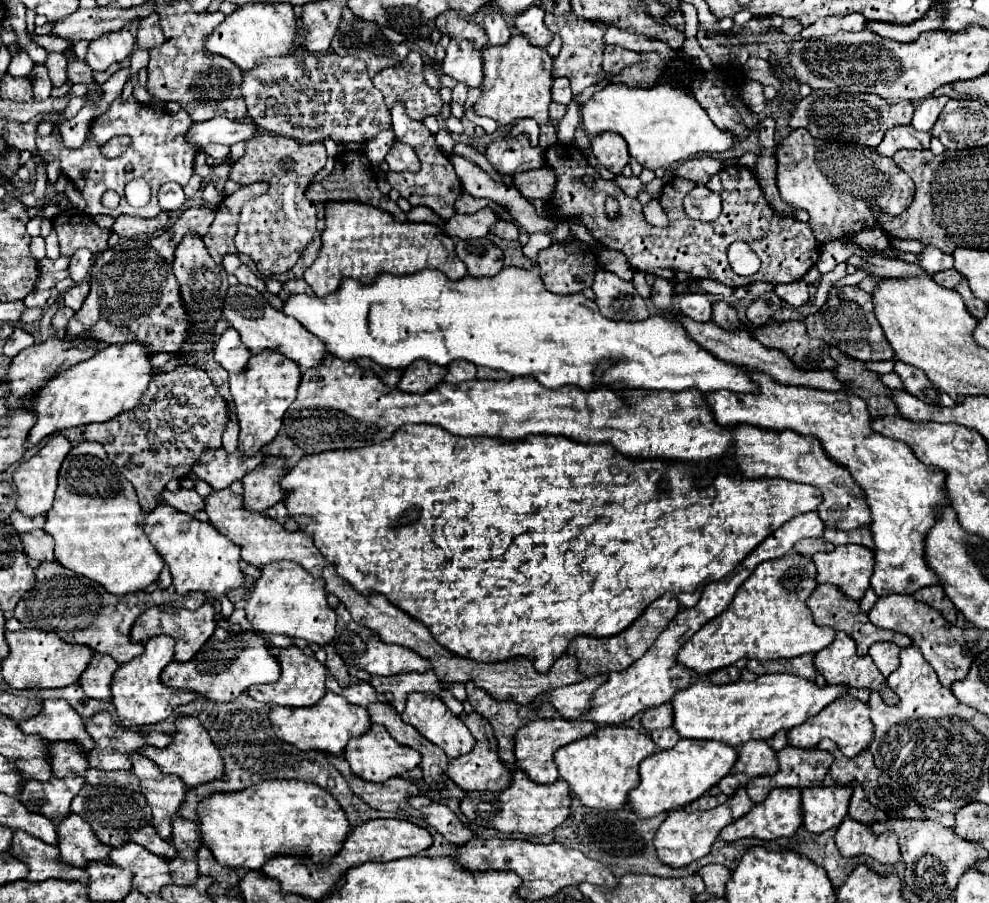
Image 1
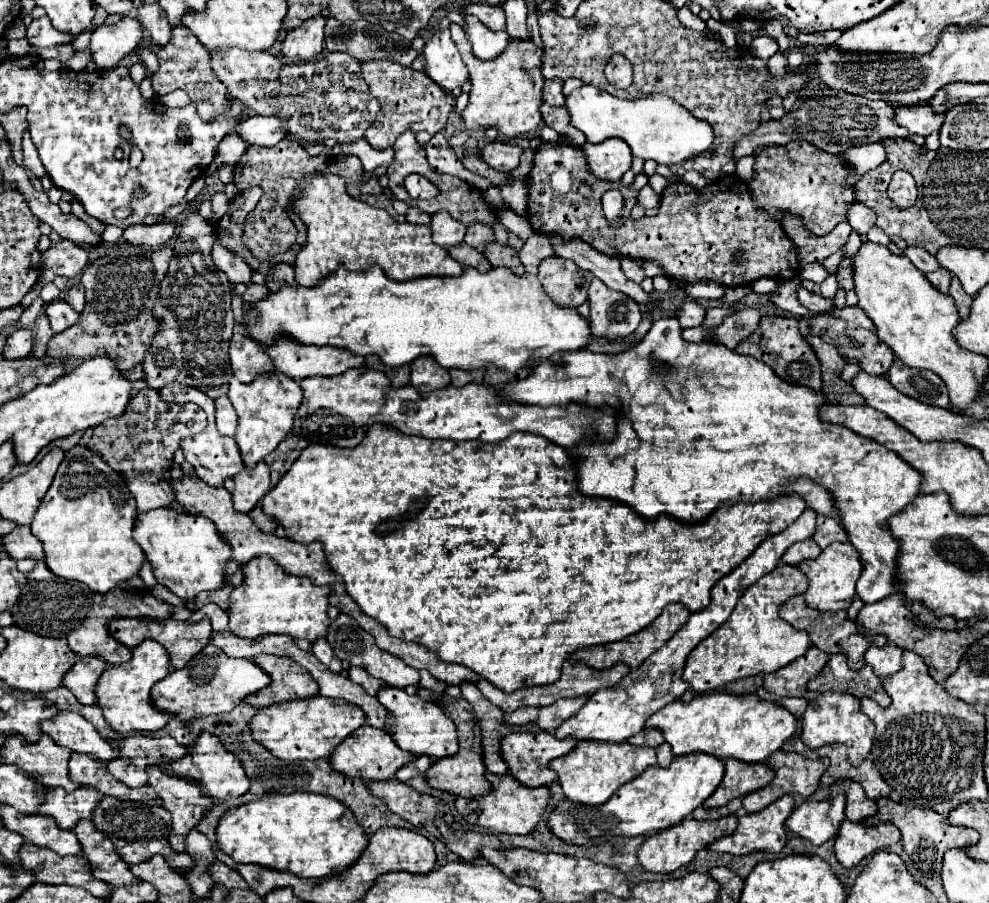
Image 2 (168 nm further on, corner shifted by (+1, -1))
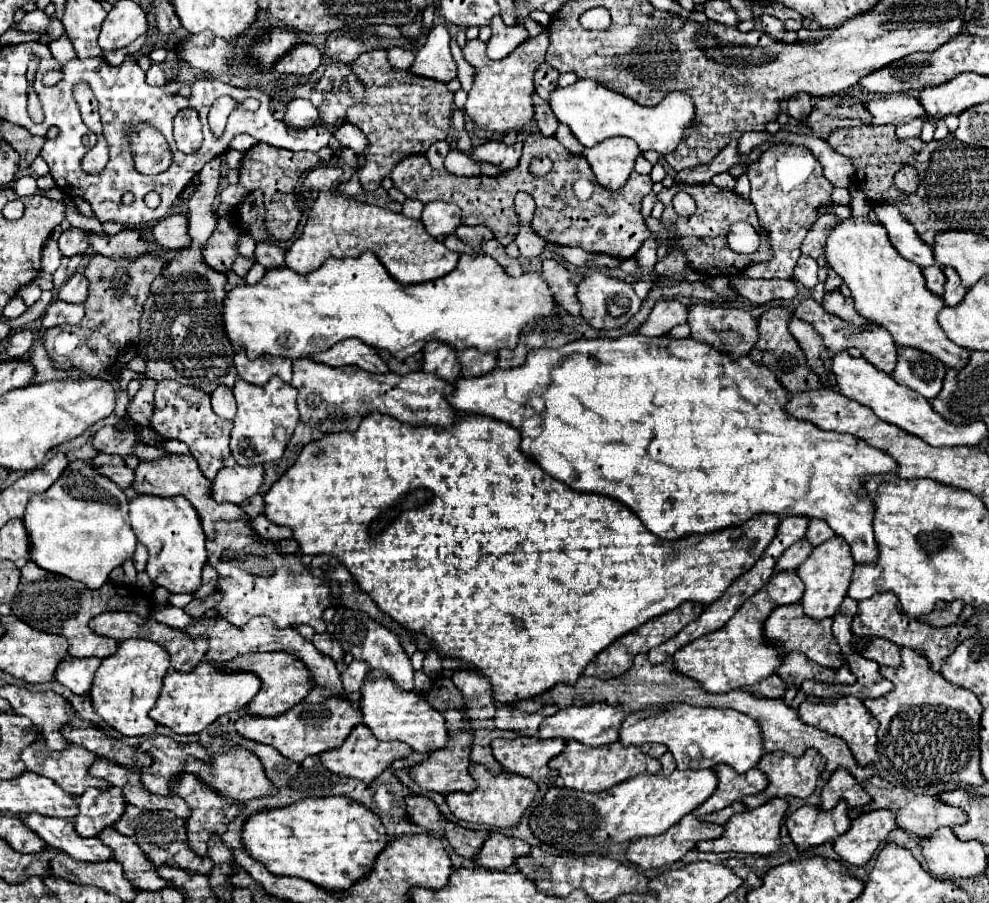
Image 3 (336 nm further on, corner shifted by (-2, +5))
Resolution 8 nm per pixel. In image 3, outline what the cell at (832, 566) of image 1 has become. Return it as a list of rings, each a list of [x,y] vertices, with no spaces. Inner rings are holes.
[[[831,537],[825,543],[813,547],[811,555],[797,569],[797,575],[805,583],[805,593],[801,599],[803,613],[817,621],[821,621],[825,617],[833,617],[835,611],[839,609],[841,601],[847,595],[853,567],[855,567],[855,561],[851,559],[851,549],[841,537]]]

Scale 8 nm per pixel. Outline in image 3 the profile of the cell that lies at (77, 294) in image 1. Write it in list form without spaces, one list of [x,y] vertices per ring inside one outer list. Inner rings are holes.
[[[81,273],[71,275],[57,291],[57,297],[67,303],[83,303],[87,299],[87,279]]]

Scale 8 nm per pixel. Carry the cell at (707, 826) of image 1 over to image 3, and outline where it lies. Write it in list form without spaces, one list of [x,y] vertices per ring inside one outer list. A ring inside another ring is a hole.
[[[689,813],[677,825],[673,825],[669,831],[665,831],[663,835],[657,835],[657,837],[641,837],[639,841],[633,841],[629,845],[629,849],[625,851],[625,857],[629,859],[629,863],[639,865],[641,869],[661,869],[661,867],[669,867],[675,861],[679,861],[699,841],[703,841],[703,839],[715,839],[715,837],[721,837],[721,835],[723,835],[723,827],[721,825],[713,825],[713,823],[699,821],[695,815]]]

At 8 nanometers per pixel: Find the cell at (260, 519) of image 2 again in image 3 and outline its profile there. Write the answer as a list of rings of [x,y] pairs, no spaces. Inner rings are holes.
[[[257,493],[257,495],[253,495],[249,501],[243,501],[243,503],[239,503],[239,507],[249,515],[249,519],[253,521],[259,513],[263,513],[263,497]]]

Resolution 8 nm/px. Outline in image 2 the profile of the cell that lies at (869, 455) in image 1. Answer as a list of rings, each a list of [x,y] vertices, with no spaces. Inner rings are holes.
[[[662,317],[658,319],[652,329],[644,335],[644,339],[630,347],[624,353],[618,355],[608,355],[608,353],[592,353],[592,351],[574,351],[574,353],[564,353],[558,359],[558,365],[554,367],[552,361],[542,361],[534,373],[522,381],[514,381],[508,383],[502,389],[510,399],[516,397],[518,403],[532,403],[532,405],[566,405],[570,401],[576,403],[588,403],[592,407],[600,407],[600,405],[610,405],[616,411],[618,417],[618,433],[616,439],[606,443],[606,441],[588,441],[582,443],[578,449],[574,449],[576,455],[576,467],[578,467],[578,489],[584,495],[594,495],[594,497],[608,497],[620,503],[630,505],[632,509],[636,509],[636,513],[640,513],[646,519],[654,519],[660,513],[666,513],[674,519],[680,521],[702,521],[704,517],[708,517],[720,501],[728,501],[728,503],[736,503],[736,501],[744,501],[744,503],[752,503],[758,499],[774,499],[782,493],[792,493],[788,489],[788,481],[792,477],[800,477],[800,475],[808,475],[810,479],[818,481],[820,485],[824,485],[828,491],[832,491],[832,495],[836,497],[836,507],[840,509],[842,515],[842,527],[848,531],[850,535],[850,543],[858,549],[860,557],[862,557],[862,575],[860,581],[856,583],[856,593],[860,595],[860,599],[864,603],[876,603],[892,593],[898,593],[902,589],[902,581],[898,581],[896,577],[896,557],[900,551],[900,543],[896,541],[896,537],[892,537],[892,531],[888,529],[888,519],[894,517],[896,513],[900,513],[910,501],[914,501],[914,497],[918,497],[922,493],[922,473],[918,473],[912,465],[908,465],[900,455],[894,455],[890,449],[884,449],[884,445],[880,445],[878,441],[872,441],[868,437],[860,437],[858,433],[852,433],[848,427],[844,425],[824,425],[824,421],[820,421],[820,417],[816,417],[816,409],[820,409],[820,405],[832,405],[830,401],[826,401],[826,397],[822,395],[822,391],[814,391],[814,389],[804,389],[802,385],[792,385],[782,381],[780,377],[776,377],[776,373],[764,363],[758,361],[754,357],[746,357],[746,355],[738,355],[736,351],[720,345],[720,343],[690,343],[684,341],[678,329],[678,321],[676,317]],[[652,359],[656,359],[658,363],[666,363],[670,365],[670,371],[666,375],[656,375]]]

